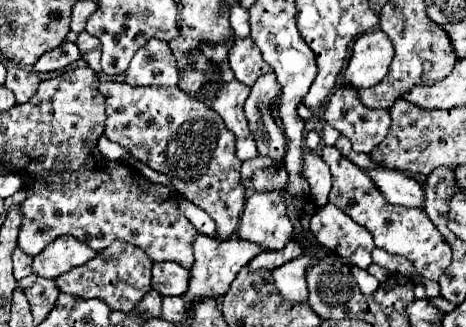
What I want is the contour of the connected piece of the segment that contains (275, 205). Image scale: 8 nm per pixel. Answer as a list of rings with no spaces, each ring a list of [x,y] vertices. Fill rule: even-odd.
[[[282,190],[256,192],[246,200],[238,238],[252,240],[266,250],[278,250],[292,238],[292,222],[286,216]]]

